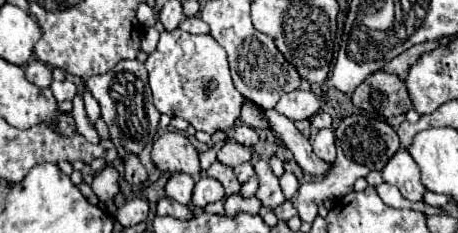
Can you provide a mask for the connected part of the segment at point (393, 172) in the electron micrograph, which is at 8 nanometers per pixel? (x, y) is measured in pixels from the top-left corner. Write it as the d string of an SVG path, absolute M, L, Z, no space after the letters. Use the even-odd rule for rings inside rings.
M399 149L383 167L383 179L389 185L395 185L401 195L409 201L421 201L427 191L419 179L419 167L409 155L407 149Z

